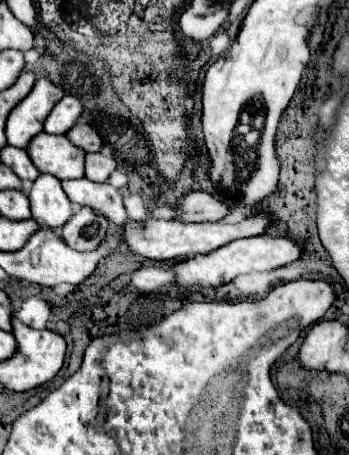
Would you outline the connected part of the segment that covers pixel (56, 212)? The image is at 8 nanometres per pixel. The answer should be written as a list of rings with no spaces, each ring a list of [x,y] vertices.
[[[40,174],[34,180],[34,186],[28,194],[32,206],[32,218],[42,220],[50,228],[60,228],[74,214],[70,198],[60,186],[60,180],[54,174]]]

